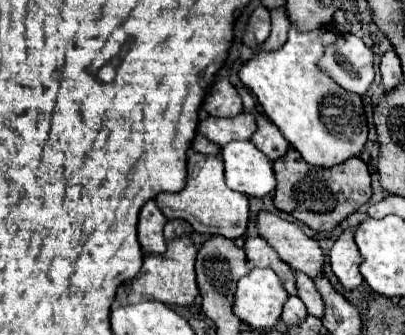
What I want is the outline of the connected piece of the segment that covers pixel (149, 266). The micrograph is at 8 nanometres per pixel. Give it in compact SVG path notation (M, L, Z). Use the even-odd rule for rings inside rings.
M179 237L167 241L167 251L163 255L145 255L141 271L129 283L127 301L139 303L139 301L157 299L167 305L191 305L199 293L195 283L195 269L193 269L195 255L197 255L197 247L193 245L191 237Z

